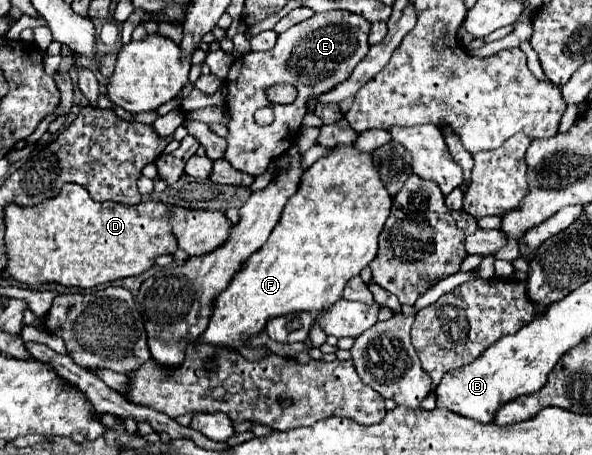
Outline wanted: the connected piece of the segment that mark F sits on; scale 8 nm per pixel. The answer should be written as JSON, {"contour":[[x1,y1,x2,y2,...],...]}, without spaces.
{"contour":[[349,144,335,146,327,156,319,158,303,174,295,196,291,196,285,204,269,240,243,264,227,290,217,296,213,304,213,316,207,330,203,332,201,342,237,350,255,334,263,332,269,318,299,310,313,312,315,316,323,308,331,308,331,304,335,304,335,300,343,296,347,280,357,276,373,260,373,256,377,256,377,238,391,212,391,202,393,198,385,190,385,184,381,182,379,172,373,164,373,152,359,152]]}

